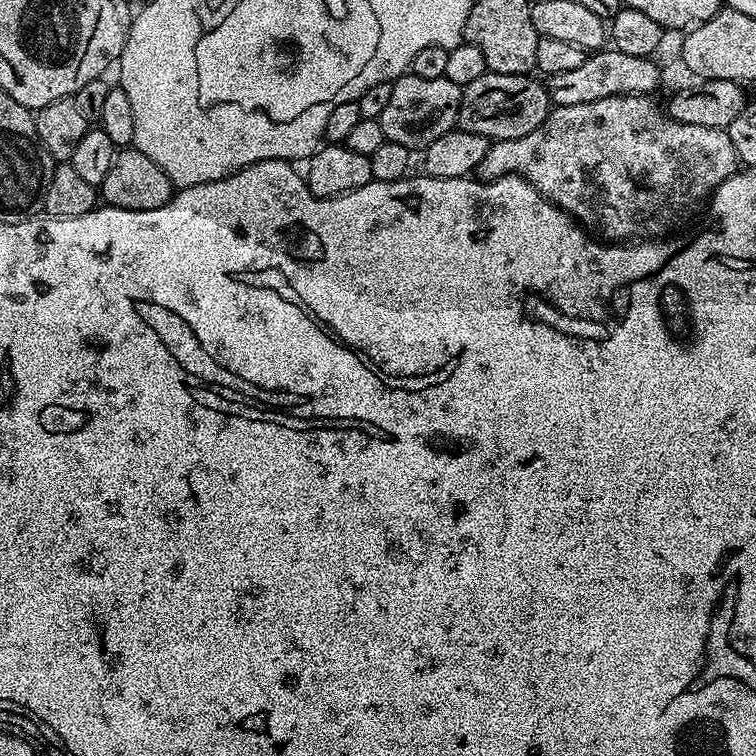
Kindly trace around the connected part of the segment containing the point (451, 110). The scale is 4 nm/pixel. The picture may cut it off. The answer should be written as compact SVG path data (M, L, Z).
M411 74L399 76L391 85L390 103L386 105L386 110L382 110L379 119L385 140L398 142L398 146L406 146L409 150L423 150L430 146L430 142L434 142L434 138L442 138L442 134L453 131L457 127L461 85L450 82L444 76L418 78Z

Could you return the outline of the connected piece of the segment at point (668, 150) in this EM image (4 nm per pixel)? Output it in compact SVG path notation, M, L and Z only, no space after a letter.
M648 94L634 96L611 96L598 98L598 102L582 102L582 106L553 107L541 125L530 134L522 134L522 138L510 138L489 143L485 157L477 166L475 175L479 179L497 180L503 176L521 176L534 190L538 190L551 204L557 204L565 214L572 217L581 228L587 230L593 237L604 242L639 242L642 240L655 240L672 234L675 228L680 228L696 211L705 207L706 201L715 192L716 188L726 178L730 178L737 171L738 161L734 142L730 142L730 134L722 128L707 128L706 126L690 126L686 122L678 122L665 114L658 105L652 101Z

